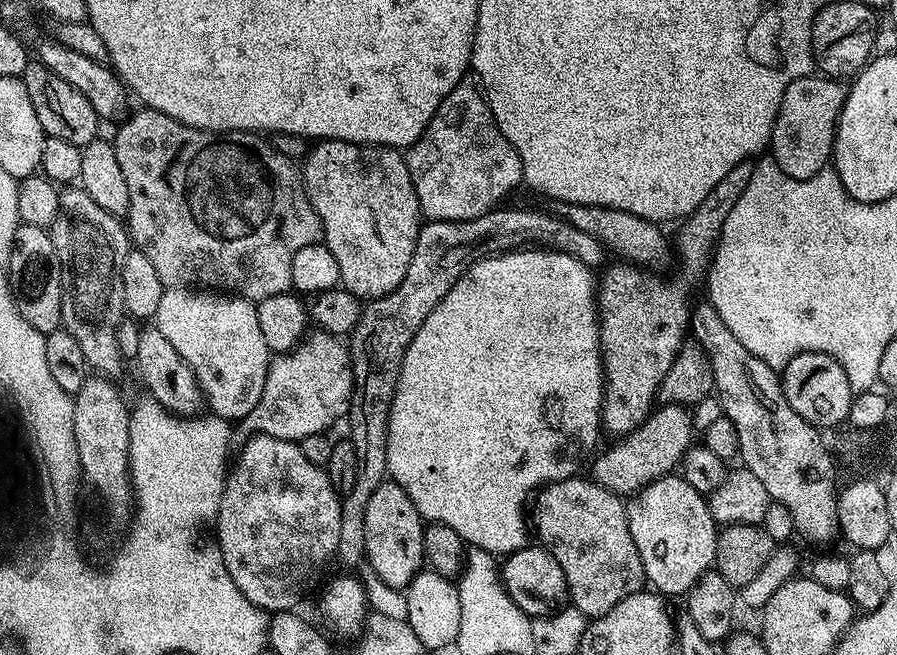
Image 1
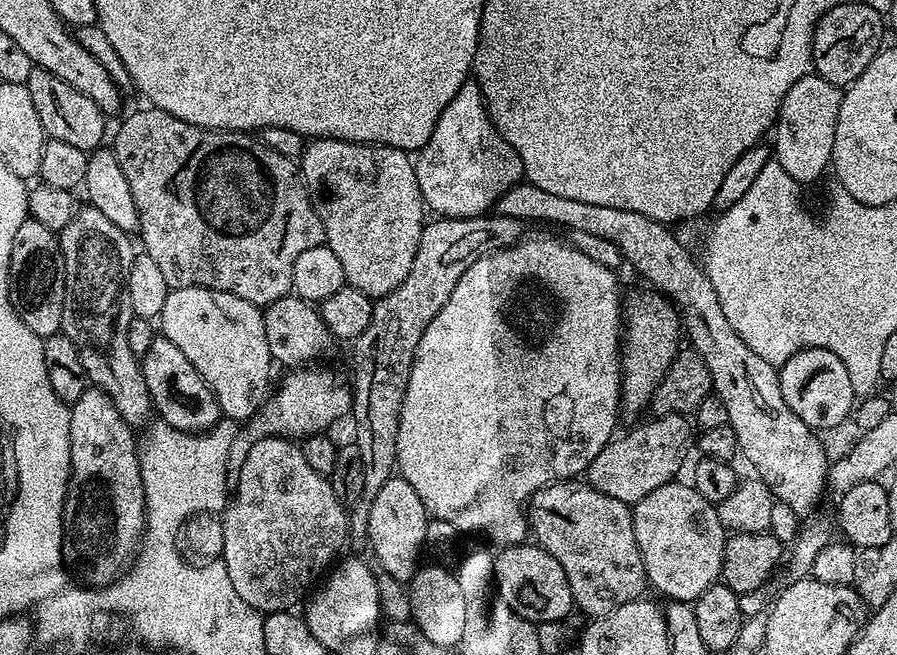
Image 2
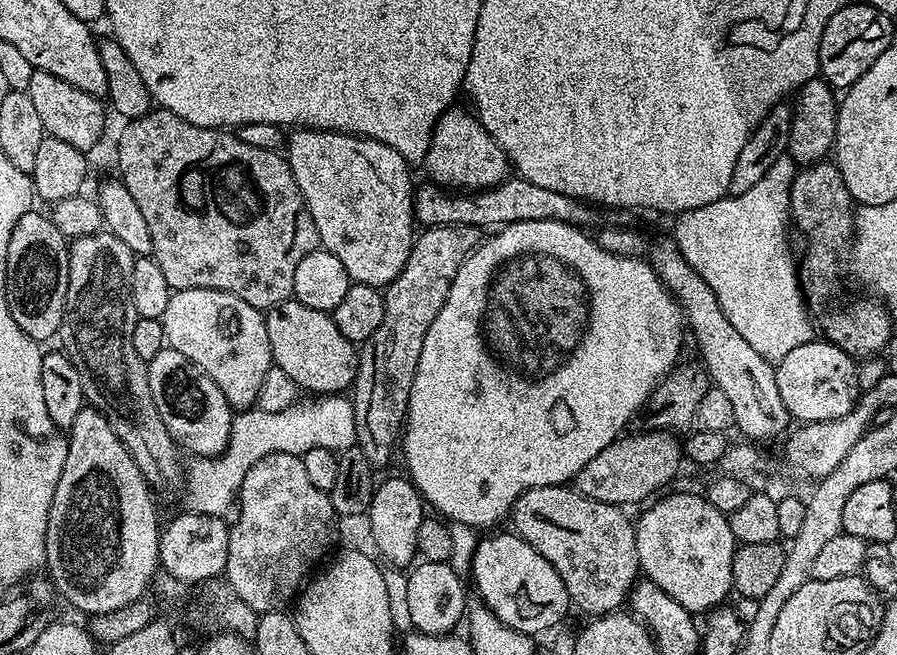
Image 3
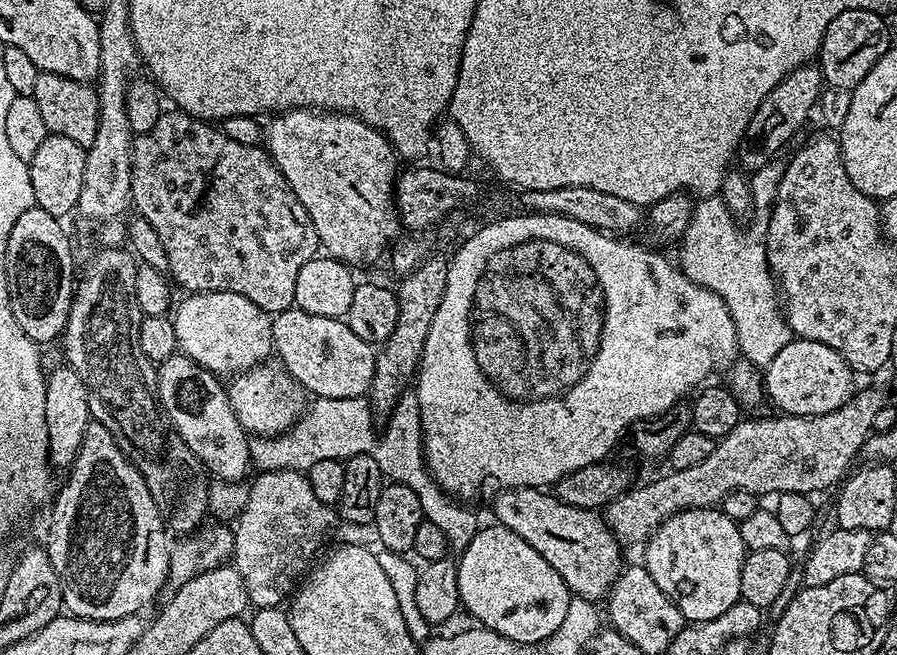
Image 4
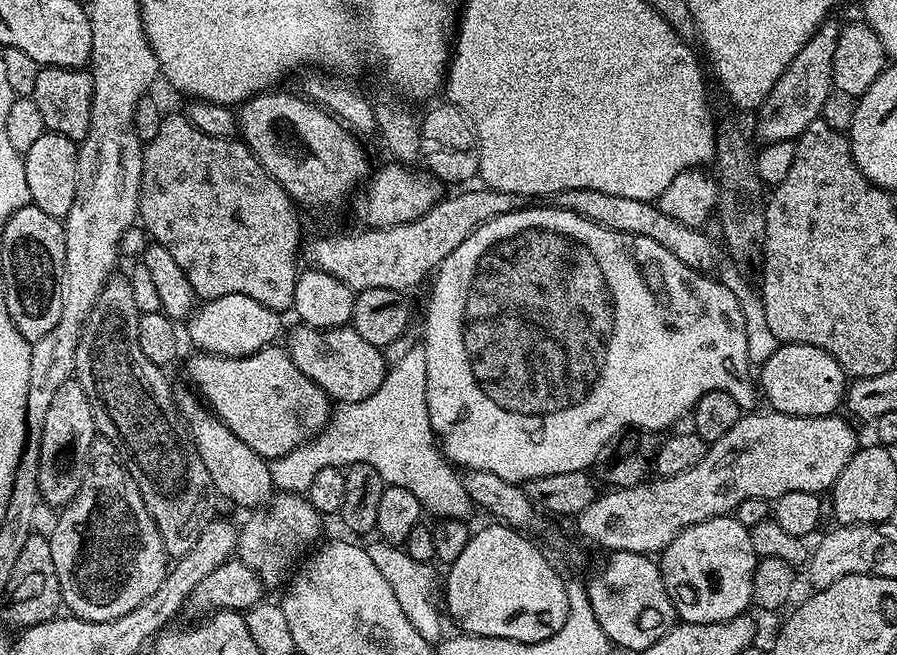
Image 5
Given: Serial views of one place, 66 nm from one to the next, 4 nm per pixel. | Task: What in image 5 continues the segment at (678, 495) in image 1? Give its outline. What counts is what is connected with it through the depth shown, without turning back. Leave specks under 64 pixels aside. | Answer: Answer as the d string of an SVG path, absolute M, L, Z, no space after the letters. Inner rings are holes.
M735 515L715 516L706 522L691 524L684 528L659 553L658 563L668 597L676 607L676 615L686 623L717 624L735 616L743 616L753 607L752 587L758 558L750 543L750 529L742 526Z

